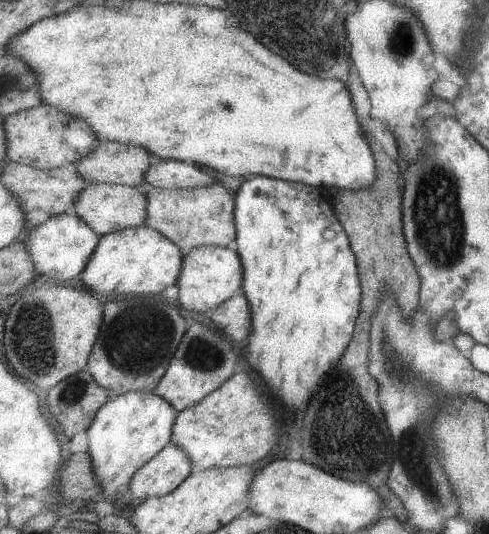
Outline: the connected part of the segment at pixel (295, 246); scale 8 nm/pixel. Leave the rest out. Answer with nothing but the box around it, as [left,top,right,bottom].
[235,175,363,407]

